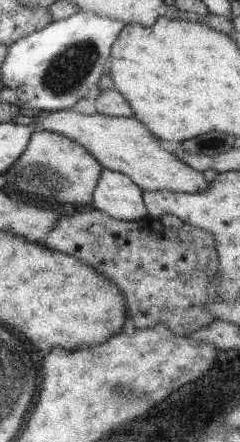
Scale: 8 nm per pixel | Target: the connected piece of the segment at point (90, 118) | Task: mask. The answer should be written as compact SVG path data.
M73 108L64 110L48 109L27 112L32 117L30 124L36 131L42 129L56 132L80 144L102 166L113 172L128 176L143 191L170 190L170 192L204 192L208 188L203 172L197 172L181 162L172 152L160 147L154 137L140 121L134 117L106 116L92 112L82 114Z

